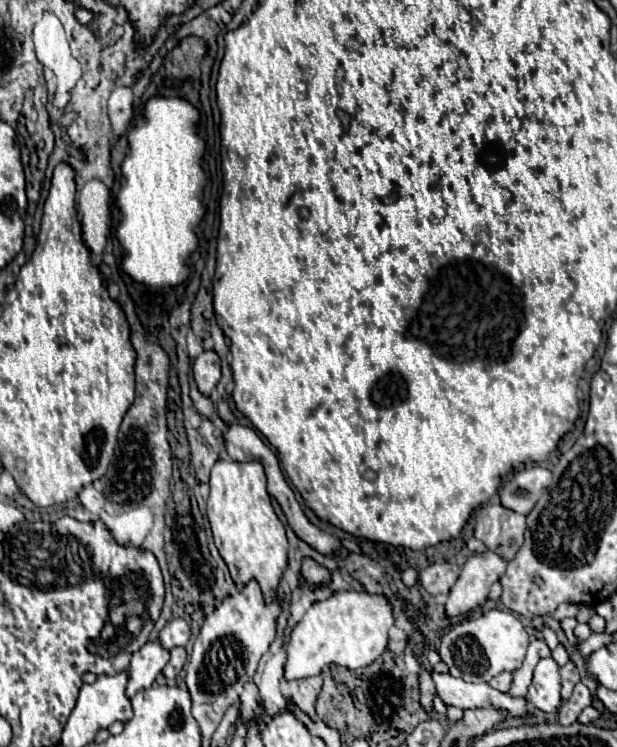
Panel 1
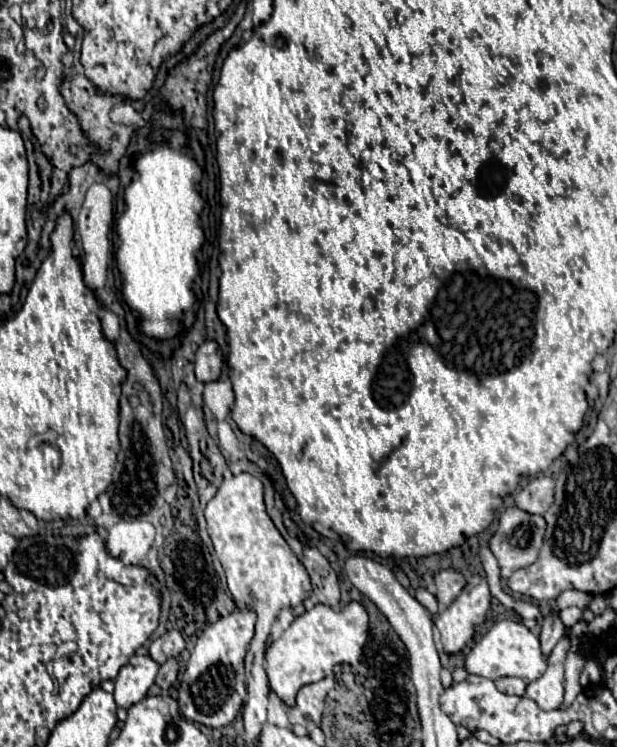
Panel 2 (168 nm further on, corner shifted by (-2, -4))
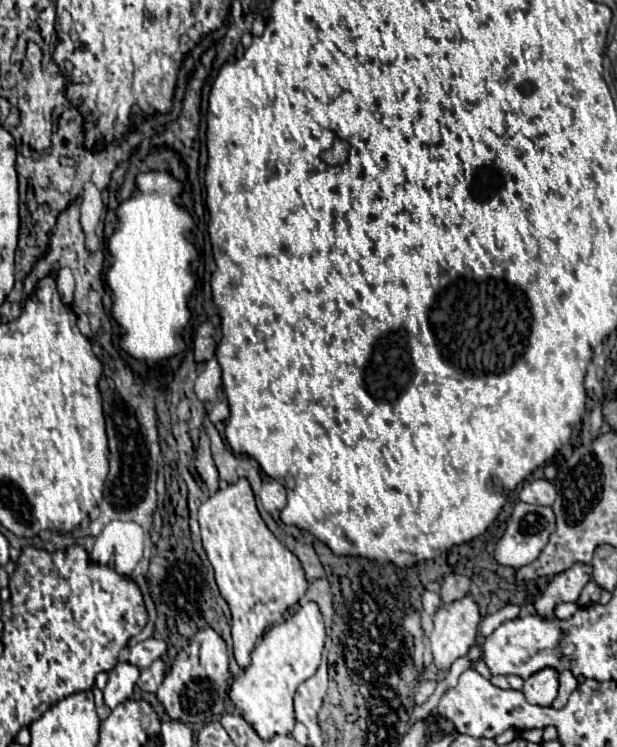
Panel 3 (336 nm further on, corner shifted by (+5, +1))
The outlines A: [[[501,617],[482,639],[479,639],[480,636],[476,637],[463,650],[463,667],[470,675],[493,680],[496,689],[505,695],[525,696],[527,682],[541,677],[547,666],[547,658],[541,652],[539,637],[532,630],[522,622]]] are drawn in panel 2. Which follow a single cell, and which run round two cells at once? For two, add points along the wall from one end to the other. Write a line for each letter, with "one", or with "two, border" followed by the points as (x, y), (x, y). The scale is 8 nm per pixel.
A: two, border (493, 680), (499, 676), (508, 675), (517, 676), (527, 681)

